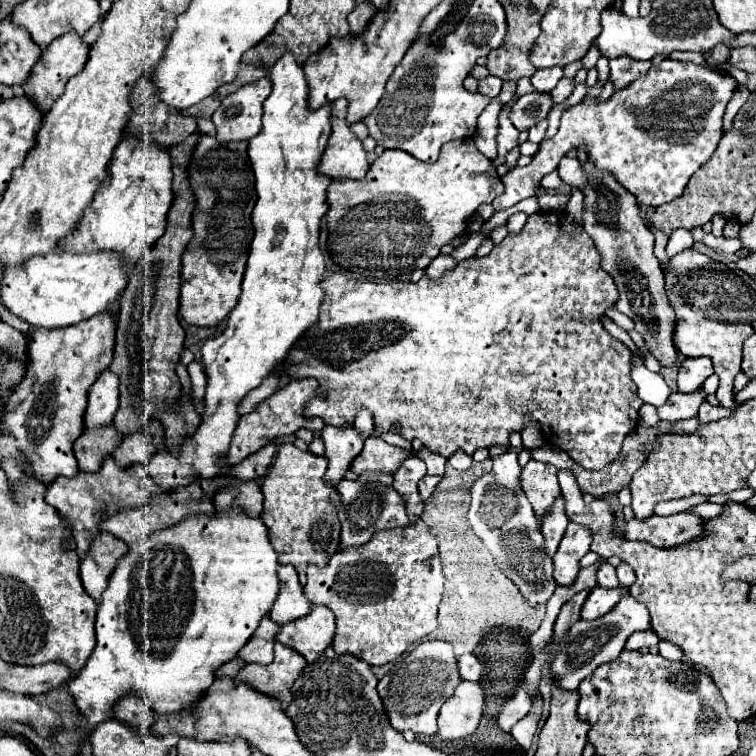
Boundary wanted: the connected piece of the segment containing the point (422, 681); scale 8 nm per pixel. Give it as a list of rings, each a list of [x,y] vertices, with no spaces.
[[[424,641],[406,657],[396,661],[392,669],[380,679],[378,693],[382,697],[384,709],[390,717],[390,723],[398,731],[414,733],[436,733],[436,717],[442,701],[458,687],[458,657],[448,641]]]

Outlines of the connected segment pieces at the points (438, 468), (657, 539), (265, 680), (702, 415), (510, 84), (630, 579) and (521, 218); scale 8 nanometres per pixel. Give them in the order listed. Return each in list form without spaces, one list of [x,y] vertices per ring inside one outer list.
[[[422,449],[416,453],[424,463],[426,463],[426,469],[428,469],[428,475],[444,475],[444,465],[446,465],[446,459],[442,455],[436,455],[428,449]]]
[[[682,511],[668,517],[648,517],[646,521],[632,519],[626,523],[628,541],[646,541],[660,549],[672,549],[694,537],[702,537],[702,525],[706,521],[694,511]]]
[[[276,643],[274,651],[276,657],[270,665],[250,663],[238,673],[238,679],[250,685],[254,691],[274,697],[282,705],[290,705],[292,701],[290,689],[298,679],[298,673],[302,673],[302,669],[306,667],[306,659],[282,643]]]
[[[704,402],[698,410],[698,425],[704,425],[724,417],[729,417],[735,412],[735,407],[738,407],[740,404],[741,403],[736,402],[736,405],[734,407],[724,408],[714,407],[711,406],[708,402]]]
[[[504,81],[503,88],[497,99],[502,103],[502,105],[508,103],[516,93],[517,84],[515,81]]]
[[[622,563],[622,565],[618,567],[618,579],[620,579],[620,587],[630,587],[630,585],[636,581],[636,575],[634,575],[634,571],[630,569],[628,563]]]
[[[520,211],[520,213],[514,213],[514,215],[508,219],[508,223],[506,223],[506,225],[508,225],[508,231],[510,231],[510,233],[518,233],[518,231],[524,227],[526,219],[528,219],[526,213],[522,213],[522,211]]]

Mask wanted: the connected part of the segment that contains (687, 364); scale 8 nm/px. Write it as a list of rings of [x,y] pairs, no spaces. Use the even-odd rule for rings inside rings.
[[[708,357],[686,359],[686,361],[682,363],[682,367],[678,369],[678,391],[682,391],[682,393],[696,391],[696,389],[706,381],[706,377],[710,377],[713,373],[713,364]]]

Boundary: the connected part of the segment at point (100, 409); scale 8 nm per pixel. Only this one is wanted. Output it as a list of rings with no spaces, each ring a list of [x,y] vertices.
[[[106,369],[100,373],[96,383],[88,391],[84,427],[94,429],[112,425],[116,411],[118,411],[118,377]]]

